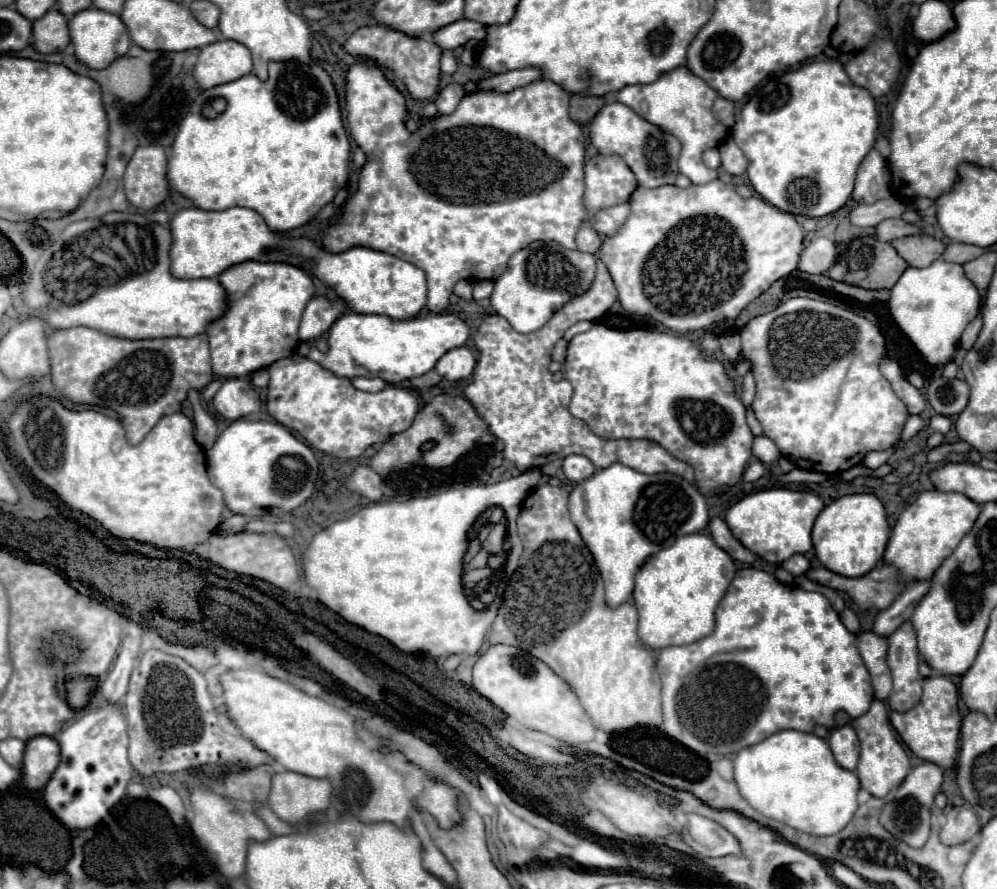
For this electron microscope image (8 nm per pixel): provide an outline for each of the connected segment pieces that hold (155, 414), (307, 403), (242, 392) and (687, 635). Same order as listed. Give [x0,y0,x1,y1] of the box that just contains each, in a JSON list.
[[48,327,212,445],[266,355,419,459],[214,379,262,421],[634,533,736,649]]

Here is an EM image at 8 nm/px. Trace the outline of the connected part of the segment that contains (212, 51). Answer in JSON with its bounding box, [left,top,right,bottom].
[194,41,252,89]

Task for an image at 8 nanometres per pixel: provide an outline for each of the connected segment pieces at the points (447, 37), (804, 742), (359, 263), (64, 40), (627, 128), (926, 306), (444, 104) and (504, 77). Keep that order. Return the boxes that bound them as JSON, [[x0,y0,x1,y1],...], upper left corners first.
[[432,19,486,51],[734,729,858,835],[170,207,426,321],[34,9,70,53],[590,101,680,189],[888,259,980,369],[434,85,464,115],[478,67,542,93]]

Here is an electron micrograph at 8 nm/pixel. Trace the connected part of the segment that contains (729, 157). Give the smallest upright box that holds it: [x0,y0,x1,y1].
[720,139,748,175]

